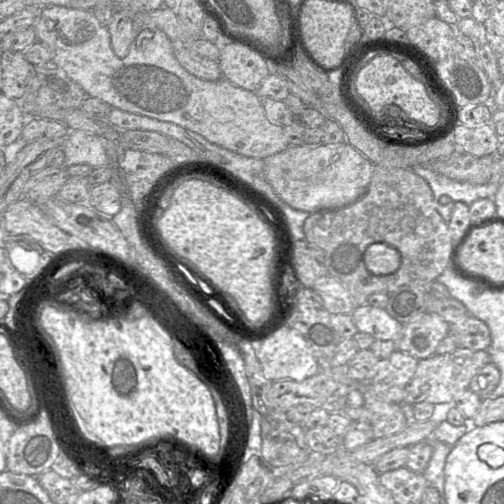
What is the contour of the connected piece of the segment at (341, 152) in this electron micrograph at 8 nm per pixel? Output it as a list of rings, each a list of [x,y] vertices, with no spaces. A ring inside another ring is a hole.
[[[349,143],[289,146],[264,160],[270,185],[290,207],[309,213],[350,205],[366,192],[374,165]]]

